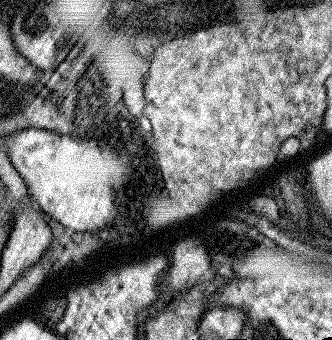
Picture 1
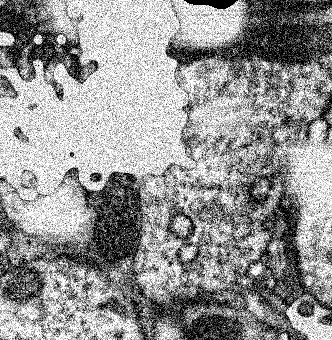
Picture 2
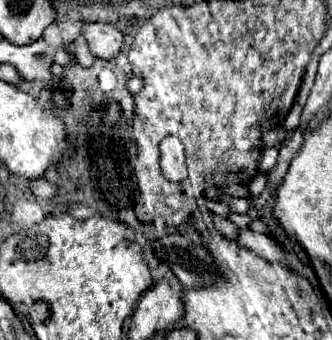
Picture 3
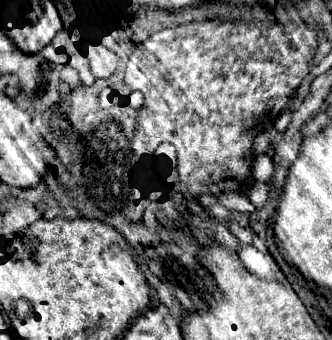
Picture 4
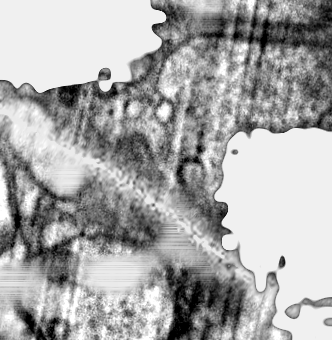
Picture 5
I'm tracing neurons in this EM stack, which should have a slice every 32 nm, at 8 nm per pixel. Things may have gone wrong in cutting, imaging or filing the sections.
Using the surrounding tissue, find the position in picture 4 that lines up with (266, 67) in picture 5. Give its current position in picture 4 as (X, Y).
(239, 50)

